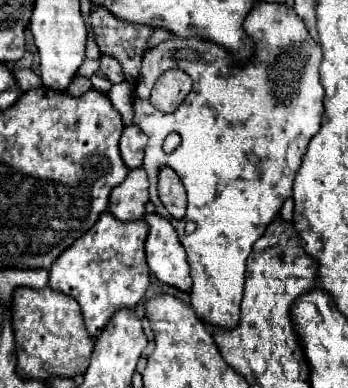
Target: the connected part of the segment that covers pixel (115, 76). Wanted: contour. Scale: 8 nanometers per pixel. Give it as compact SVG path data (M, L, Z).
M100 55L100 71L106 75L106 79L110 79L112 83L122 83L124 81L124 73L122 73L122 65L108 55Z

